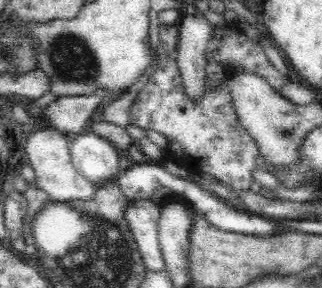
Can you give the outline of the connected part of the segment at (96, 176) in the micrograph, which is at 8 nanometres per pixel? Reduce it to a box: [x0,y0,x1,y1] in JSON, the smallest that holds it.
[70,133,122,184]

